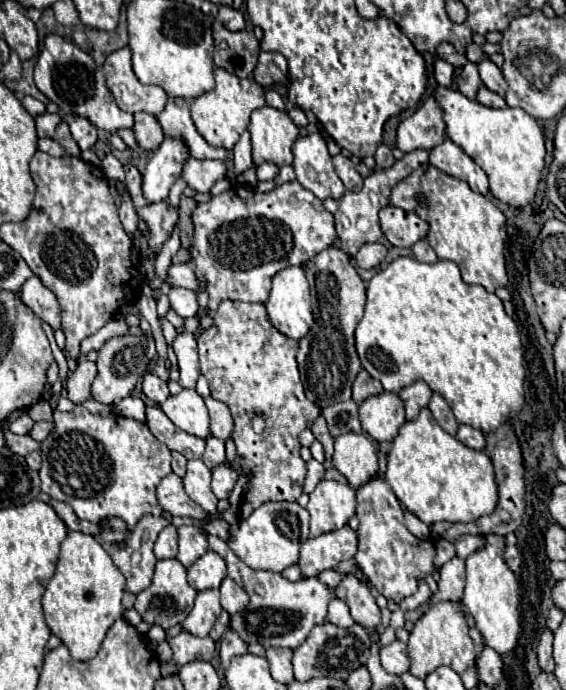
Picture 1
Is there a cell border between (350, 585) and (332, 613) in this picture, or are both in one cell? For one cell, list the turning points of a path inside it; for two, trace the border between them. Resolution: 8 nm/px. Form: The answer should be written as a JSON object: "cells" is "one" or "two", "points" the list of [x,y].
{"cells":"two","points":[[336,597],[343,600],[343,602],[345,602],[345,604],[349,606],[351,618],[353,618],[354,623]]}

